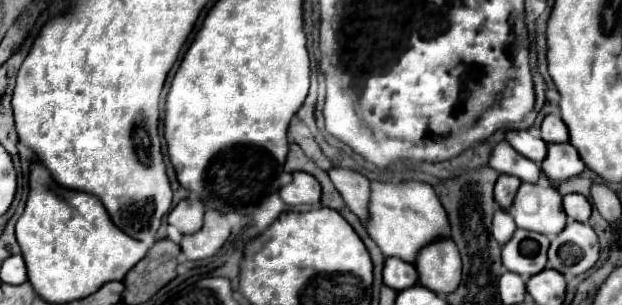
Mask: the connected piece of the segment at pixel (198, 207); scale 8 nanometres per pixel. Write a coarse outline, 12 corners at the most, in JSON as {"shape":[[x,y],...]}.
{"shape":[[196,198],[182,200],[168,224],[180,234],[194,234],[204,222],[204,204]]}

